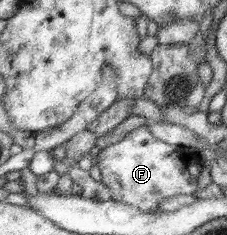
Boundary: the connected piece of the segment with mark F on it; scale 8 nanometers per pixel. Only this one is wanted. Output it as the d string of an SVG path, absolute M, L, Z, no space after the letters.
M147 123L130 131L117 143L101 149L97 167L101 173L100 183L111 193L112 201L122 202L145 214L158 213L163 199L177 195L196 193L202 164L193 150L169 145L159 140L147 127Z

